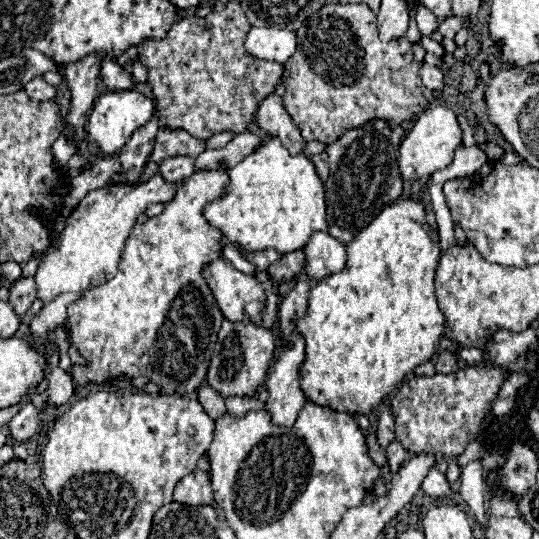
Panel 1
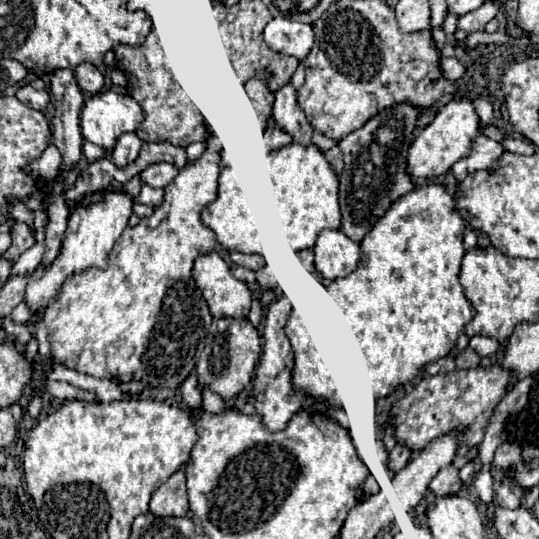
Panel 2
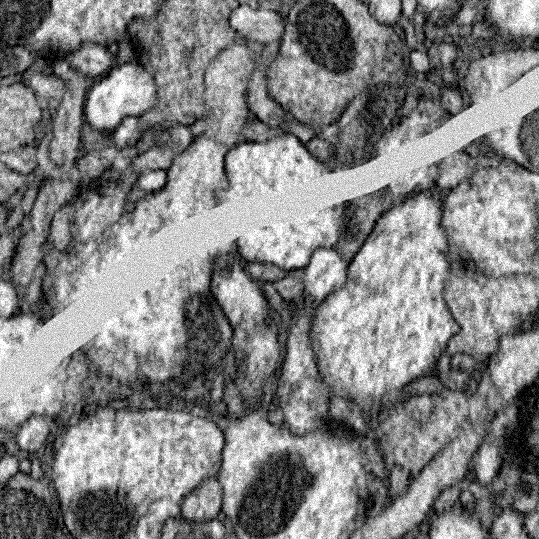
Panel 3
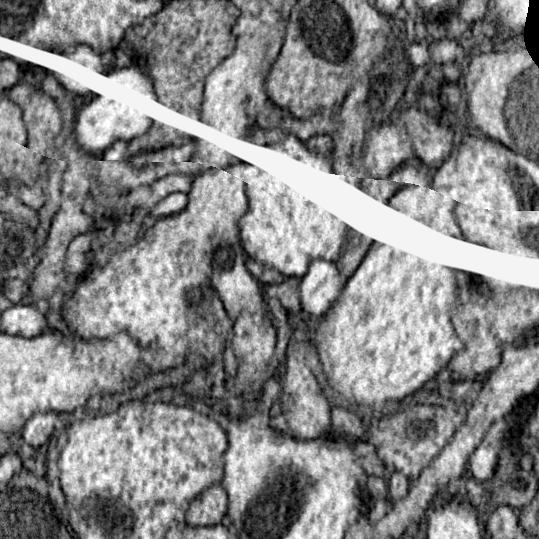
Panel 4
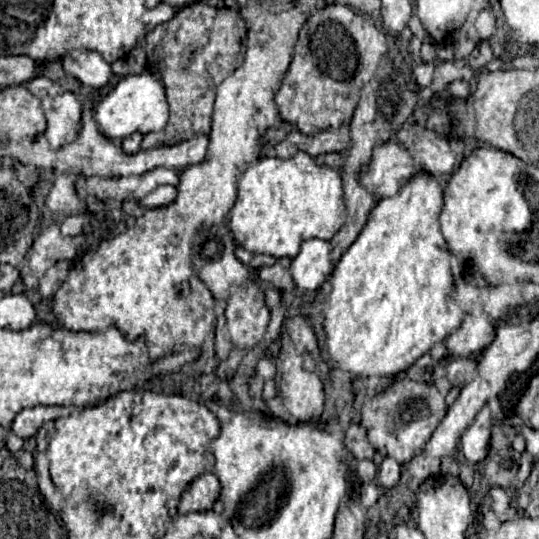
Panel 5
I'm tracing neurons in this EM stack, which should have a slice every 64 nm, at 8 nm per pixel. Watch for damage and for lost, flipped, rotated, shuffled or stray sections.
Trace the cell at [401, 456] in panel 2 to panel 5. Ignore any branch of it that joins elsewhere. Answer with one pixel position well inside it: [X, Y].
[389, 477]

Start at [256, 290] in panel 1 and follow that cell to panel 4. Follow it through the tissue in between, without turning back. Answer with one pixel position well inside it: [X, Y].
[236, 287]

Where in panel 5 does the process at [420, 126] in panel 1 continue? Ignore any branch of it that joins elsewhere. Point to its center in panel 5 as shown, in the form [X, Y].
[390, 164]

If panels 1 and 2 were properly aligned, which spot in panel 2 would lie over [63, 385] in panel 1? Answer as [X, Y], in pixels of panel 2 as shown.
[38, 393]

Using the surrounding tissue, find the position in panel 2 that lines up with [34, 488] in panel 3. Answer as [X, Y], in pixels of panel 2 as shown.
[8, 482]

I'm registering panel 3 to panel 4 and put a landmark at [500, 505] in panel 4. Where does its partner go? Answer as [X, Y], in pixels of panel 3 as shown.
[504, 509]

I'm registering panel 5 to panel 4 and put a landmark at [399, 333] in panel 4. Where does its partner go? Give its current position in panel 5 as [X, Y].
[394, 306]

